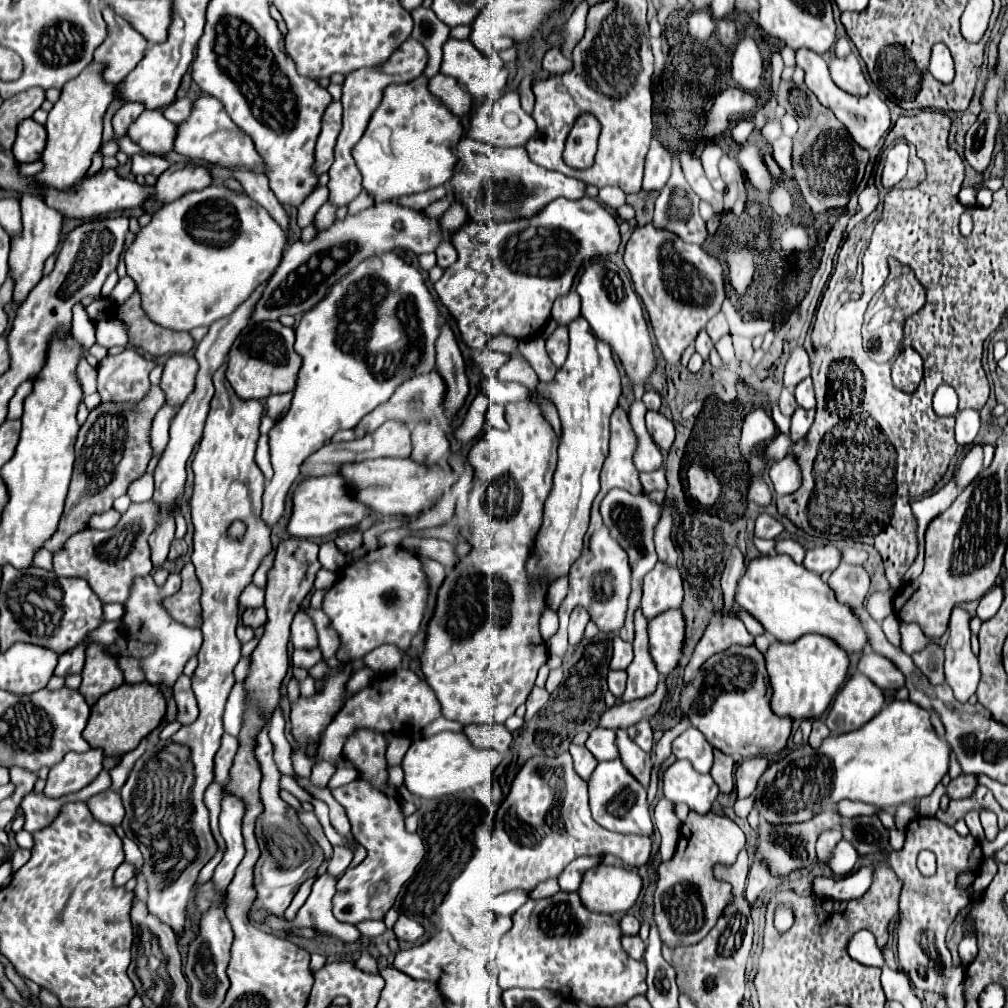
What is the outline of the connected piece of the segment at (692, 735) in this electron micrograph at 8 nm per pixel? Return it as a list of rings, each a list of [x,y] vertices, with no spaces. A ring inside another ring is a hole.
[[[688,728],[672,742],[672,754],[676,758],[688,758],[698,772],[710,772],[714,760],[712,746],[696,728]]]

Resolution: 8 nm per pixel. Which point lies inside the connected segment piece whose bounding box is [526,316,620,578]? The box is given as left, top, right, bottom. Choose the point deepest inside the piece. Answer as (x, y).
(586, 389)

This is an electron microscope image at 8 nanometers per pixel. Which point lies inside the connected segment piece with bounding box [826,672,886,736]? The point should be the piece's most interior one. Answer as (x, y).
(859, 701)

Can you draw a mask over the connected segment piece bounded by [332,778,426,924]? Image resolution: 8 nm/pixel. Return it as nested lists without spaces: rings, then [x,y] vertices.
[[[356,778],[354,782],[346,784],[346,786],[340,786],[336,790],[332,790],[334,798],[344,806],[346,814],[348,814],[348,820],[352,824],[352,836],[366,848],[366,858],[354,866],[354,868],[348,868],[342,878],[338,880],[336,884],[336,896],[332,900],[332,912],[334,912],[334,918],[336,920],[342,920],[342,922],[350,922],[350,924],[358,924],[360,920],[382,920],[384,912],[392,908],[398,892],[402,890],[404,882],[416,872],[418,864],[422,862],[422,858],[426,856],[426,844],[424,844],[424,838],[418,834],[418,832],[408,832],[406,826],[404,826],[404,814],[402,814],[402,808],[398,804],[398,800],[394,800],[392,796],[386,796],[384,792],[376,792],[376,788],[362,780],[362,778]]]

